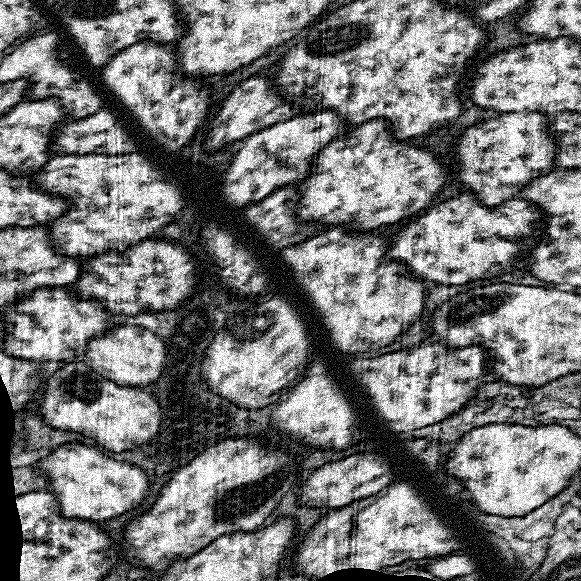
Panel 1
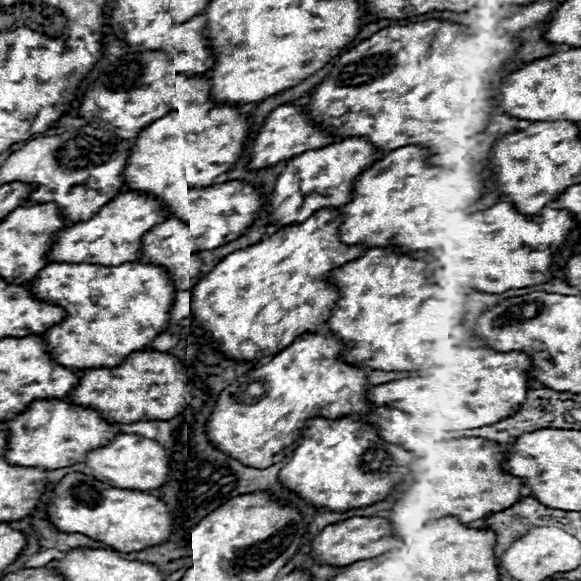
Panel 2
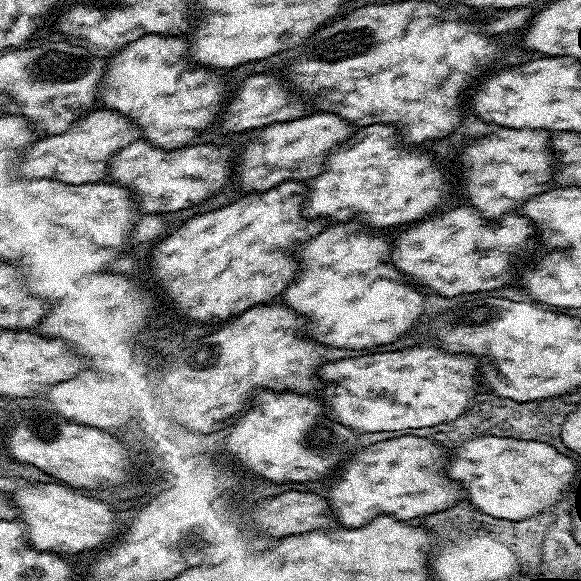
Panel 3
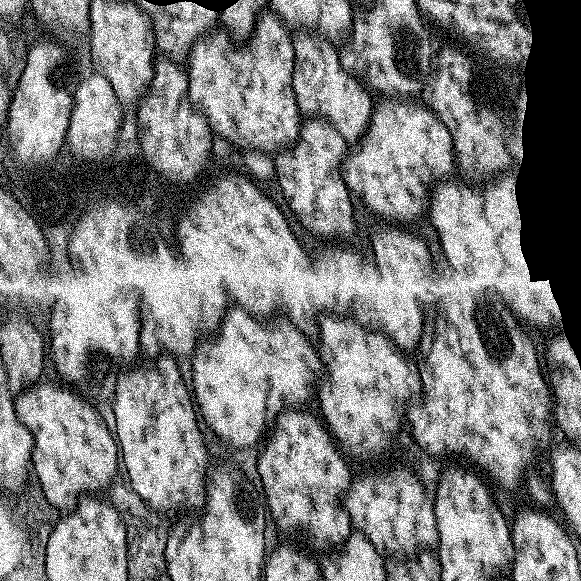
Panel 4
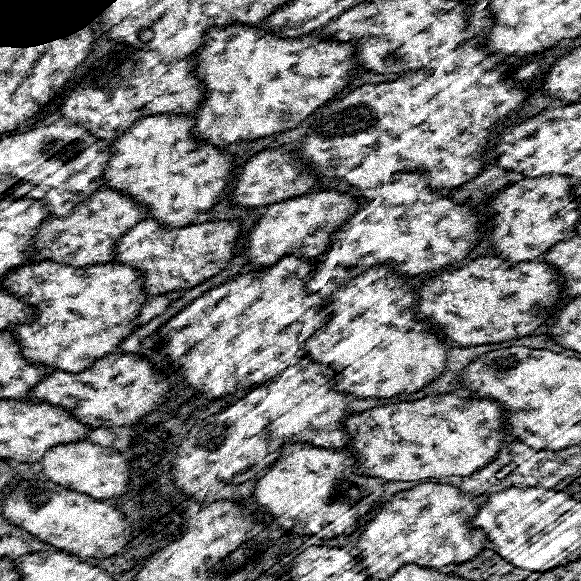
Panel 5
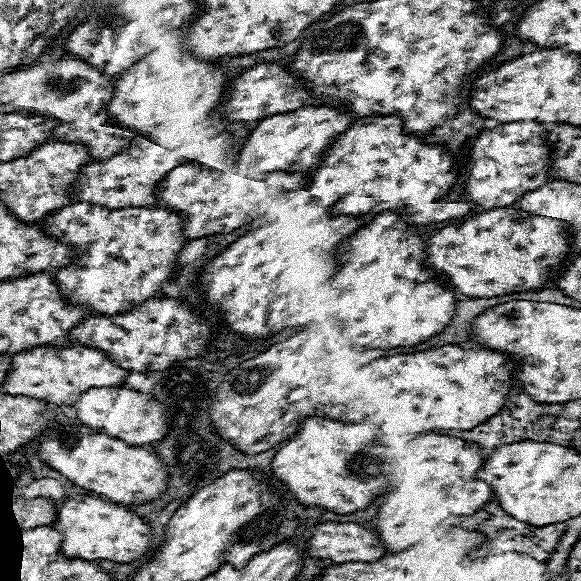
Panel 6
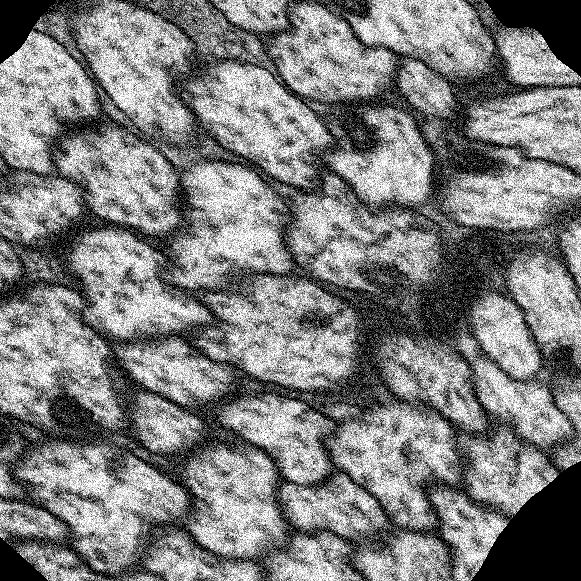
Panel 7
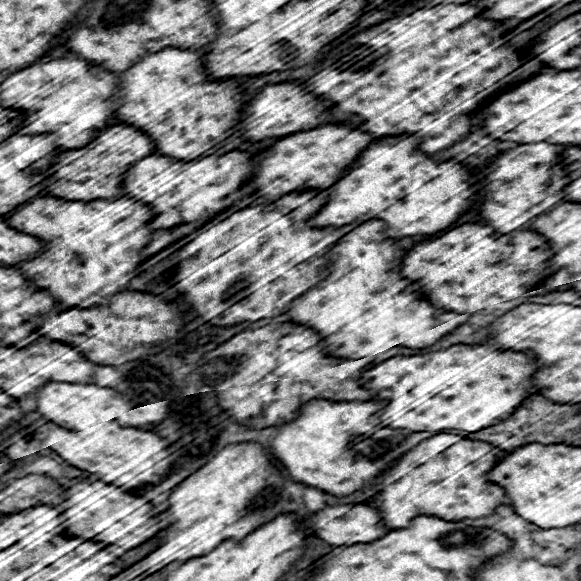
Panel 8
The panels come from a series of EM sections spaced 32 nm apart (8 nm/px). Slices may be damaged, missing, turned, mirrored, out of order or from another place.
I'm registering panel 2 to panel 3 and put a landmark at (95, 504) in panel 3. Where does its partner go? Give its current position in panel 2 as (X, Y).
(147, 567)

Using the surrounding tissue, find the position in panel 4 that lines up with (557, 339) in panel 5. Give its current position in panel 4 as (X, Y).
(277, 559)

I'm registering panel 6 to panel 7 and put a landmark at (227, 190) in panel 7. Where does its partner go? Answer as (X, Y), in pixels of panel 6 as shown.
(417, 314)

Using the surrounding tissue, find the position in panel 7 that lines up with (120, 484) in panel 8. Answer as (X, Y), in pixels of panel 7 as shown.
(565, 269)

